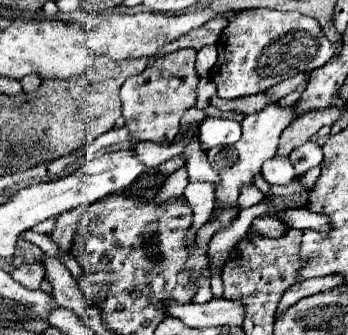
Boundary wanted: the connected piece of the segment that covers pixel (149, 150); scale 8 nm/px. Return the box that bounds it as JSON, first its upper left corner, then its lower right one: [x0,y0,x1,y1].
[136,128,200,168]

